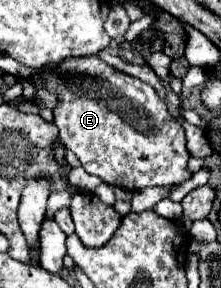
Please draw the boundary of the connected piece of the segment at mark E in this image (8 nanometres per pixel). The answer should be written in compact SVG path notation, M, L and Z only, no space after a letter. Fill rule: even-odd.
M97 56L67 58L57 70L35 74L31 76L31 80L35 80L35 88L45 88L59 96L59 104L53 110L59 138L63 140L67 150L73 150L77 154L81 166L89 174L95 174L103 182L129 192L153 186L177 186L193 176L187 166L191 154L187 150L183 126L167 112L165 102L143 80L113 70Z

